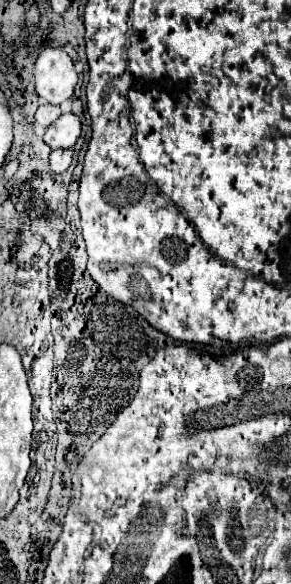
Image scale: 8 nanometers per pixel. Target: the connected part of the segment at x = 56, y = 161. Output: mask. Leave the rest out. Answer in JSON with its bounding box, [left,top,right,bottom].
[49,148,73,174]

